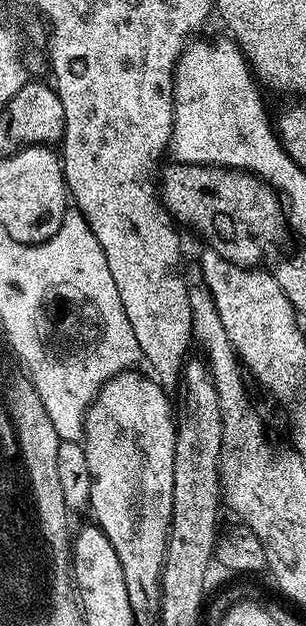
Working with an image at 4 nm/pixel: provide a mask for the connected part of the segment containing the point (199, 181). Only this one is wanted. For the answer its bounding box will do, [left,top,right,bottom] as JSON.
[162,161,286,267]

